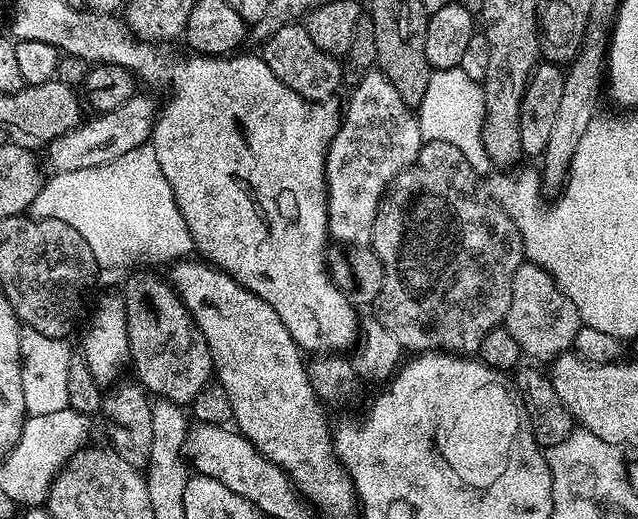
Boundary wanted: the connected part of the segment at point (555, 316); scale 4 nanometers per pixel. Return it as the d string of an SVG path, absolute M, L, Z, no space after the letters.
M523 263L512 279L512 303L508 307L504 328L510 332L512 339L516 339L516 343L520 343L527 358L549 362L573 346L578 330L583 326L578 311L548 271L544 271L541 265Z

